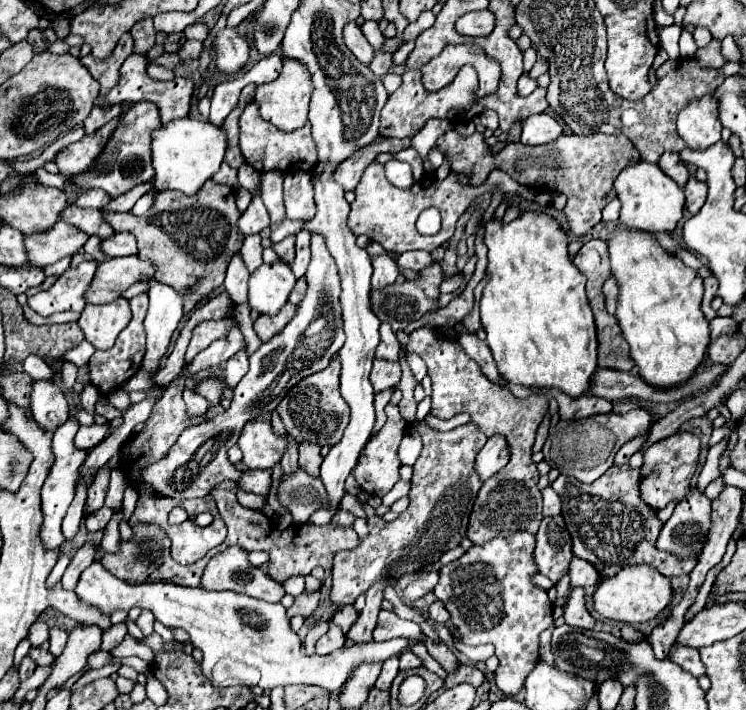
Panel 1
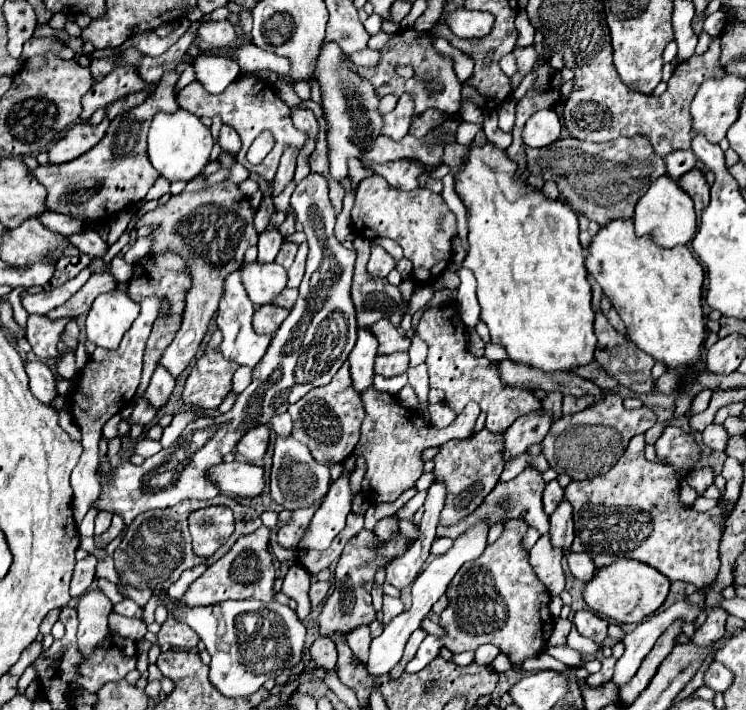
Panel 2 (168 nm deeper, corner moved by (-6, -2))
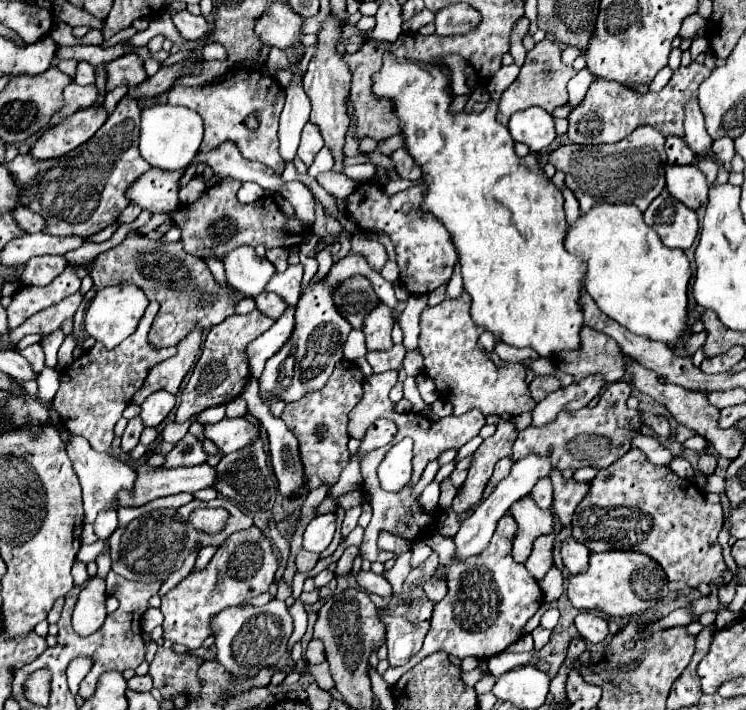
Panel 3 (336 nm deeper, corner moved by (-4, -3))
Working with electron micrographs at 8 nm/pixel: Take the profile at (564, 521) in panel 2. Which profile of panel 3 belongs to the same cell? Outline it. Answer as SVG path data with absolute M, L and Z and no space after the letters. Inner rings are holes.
M553 468L549 474L553 482L553 492L555 492L555 502L553 508L561 520L563 526L571 522L571 516L577 508L577 504L583 500L583 496L589 492L591 482L575 482L575 480L565 480L561 476L561 470Z

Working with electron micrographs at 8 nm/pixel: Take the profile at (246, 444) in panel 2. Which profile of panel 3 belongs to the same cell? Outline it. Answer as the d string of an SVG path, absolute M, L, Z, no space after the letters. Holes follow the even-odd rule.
M223 418L217 424L203 424L203 428L205 438L209 438L223 454L235 452L259 436L259 428L245 418Z

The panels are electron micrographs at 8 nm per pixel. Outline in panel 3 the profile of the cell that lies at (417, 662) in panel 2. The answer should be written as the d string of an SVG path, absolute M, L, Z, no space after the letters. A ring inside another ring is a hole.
M507 514L497 522L497 530L489 542L489 546L469 558L455 558L455 546L445 546L445 536L441 536L437 530L431 530L431 534L425 536L425 542L439 554L439 564L445 566L445 576L449 584L447 596L435 604L431 628L423 642L423 648L411 656L411 660L403 666L389 668L383 674L383 680L393 686L407 670L411 670L415 664L419 664L425 656L431 652L449 652L457 658L473 656L479 660L487 660L511 646L521 638L521 628L527 624L527 620L541 608L543 604L543 592L537 584L537 580L527 572L523 564L517 564L511 556L511 540L517 532L515 520Z

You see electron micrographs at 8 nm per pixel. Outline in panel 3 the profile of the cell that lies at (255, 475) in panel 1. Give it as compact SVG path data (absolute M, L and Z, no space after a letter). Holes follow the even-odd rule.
M147 462L139 464L135 468L137 478L135 478L135 486L133 490L121 490L117 496L117 506L119 508L137 508L137 506L145 506L147 502L155 500L155 498L163 498L163 496L171 496L171 494L179 494L179 492L197 492L201 488L213 488L215 484L215 468L209 464L199 464L199 466L179 466L179 468L153 468Z

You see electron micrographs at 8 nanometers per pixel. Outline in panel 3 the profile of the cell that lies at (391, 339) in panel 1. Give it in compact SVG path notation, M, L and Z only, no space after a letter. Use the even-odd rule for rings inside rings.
M379 302L363 320L363 334L367 338L367 350L387 350L393 346L391 342L391 330L393 330L393 318L391 308L387 308L383 302Z

